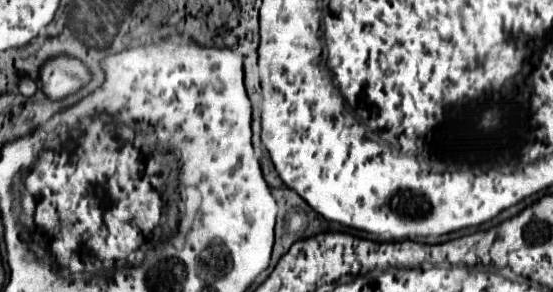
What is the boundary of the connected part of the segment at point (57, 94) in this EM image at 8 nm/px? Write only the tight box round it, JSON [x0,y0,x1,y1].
[39,55,91,101]

